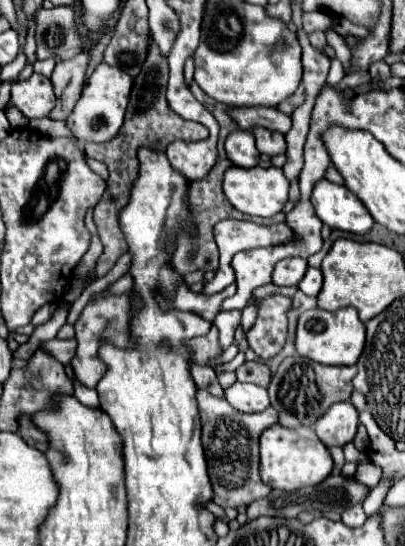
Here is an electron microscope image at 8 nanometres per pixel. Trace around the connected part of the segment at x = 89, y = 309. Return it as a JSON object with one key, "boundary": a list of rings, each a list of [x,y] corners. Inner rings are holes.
{"boundary":[[[108,294],[108,296],[94,298],[82,310],[82,316],[74,324],[78,350],[76,350],[76,356],[72,358],[74,374],[76,374],[78,382],[82,382],[82,386],[96,388],[102,372],[106,372],[106,364],[102,364],[102,360],[98,360],[98,344],[102,344],[102,340],[110,340],[110,344],[114,344],[116,348],[130,348],[130,338],[126,336],[126,324],[128,324],[128,316],[130,316],[128,312],[130,312],[128,294]]]}

